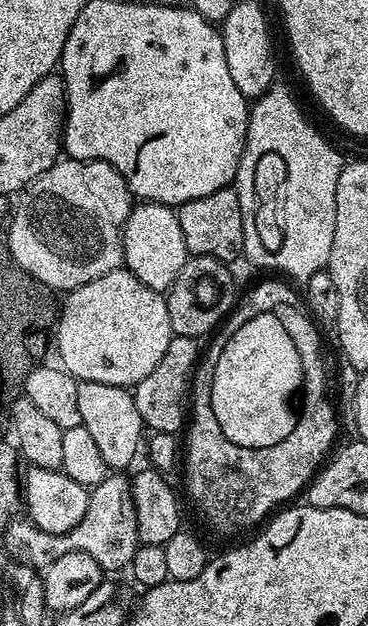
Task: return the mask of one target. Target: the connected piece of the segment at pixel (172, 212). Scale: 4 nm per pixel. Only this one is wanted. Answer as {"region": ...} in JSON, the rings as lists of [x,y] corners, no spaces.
{"region":[[[142,201],[130,214],[128,211],[121,239],[125,249],[124,269],[143,280],[147,288],[168,292],[171,284],[175,284],[175,276],[179,276],[187,257],[183,228],[179,228],[176,209],[164,206],[162,202]]]}

